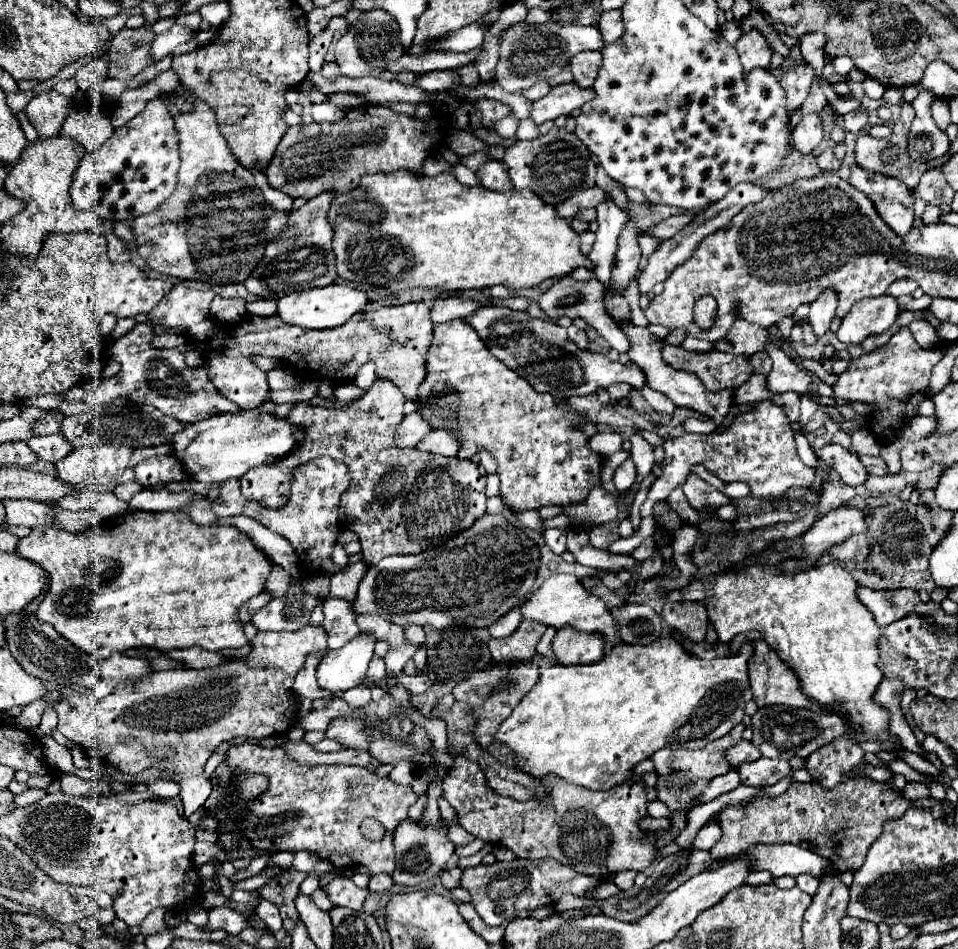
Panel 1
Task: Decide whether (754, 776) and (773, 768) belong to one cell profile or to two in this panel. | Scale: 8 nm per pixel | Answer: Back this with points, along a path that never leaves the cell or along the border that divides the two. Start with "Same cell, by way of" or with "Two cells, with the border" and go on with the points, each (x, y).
Same cell, by way of (763, 776)

